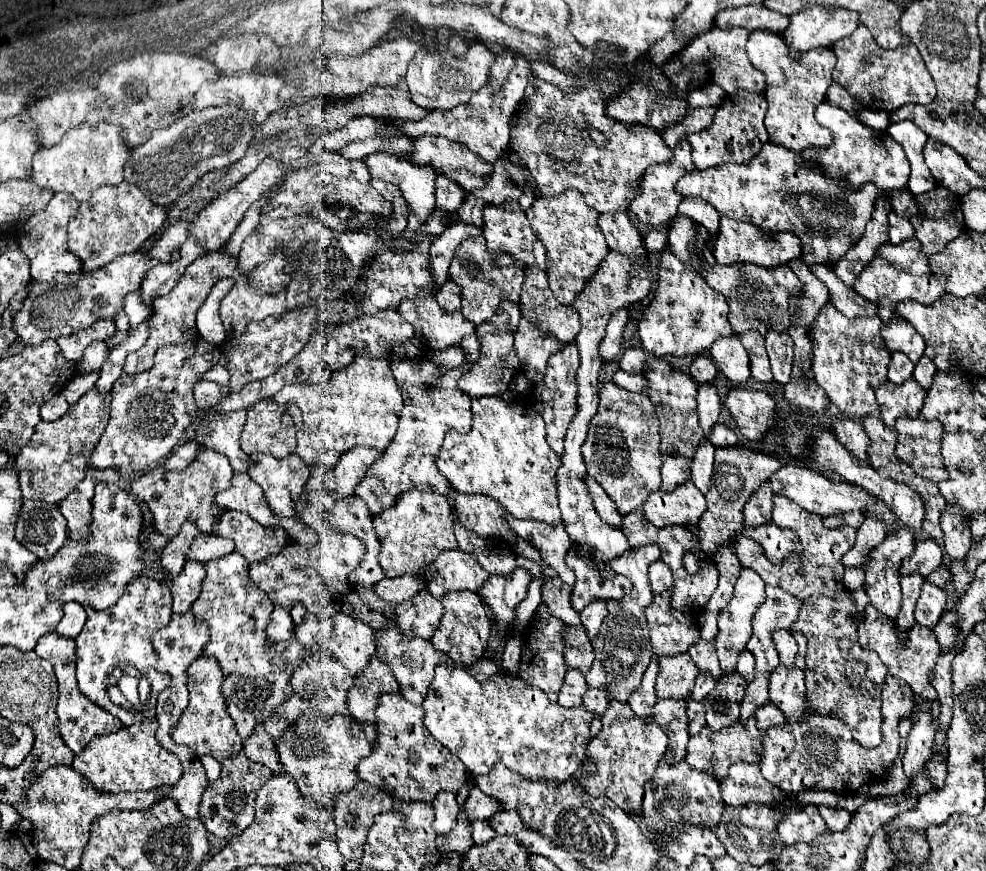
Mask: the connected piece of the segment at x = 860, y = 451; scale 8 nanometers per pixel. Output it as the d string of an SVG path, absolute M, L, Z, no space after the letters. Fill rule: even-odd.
M837 419L837 421L833 421L833 427L835 427L837 441L843 443L843 447L849 449L849 453L857 461L863 461L865 465L869 465L871 463L871 461L867 461L869 437L867 437L867 433L863 433L861 425L851 419Z

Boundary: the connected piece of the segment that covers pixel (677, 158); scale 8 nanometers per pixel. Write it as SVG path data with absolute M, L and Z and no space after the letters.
M681 139L681 145L677 143L677 145L673 147L673 159L671 159L671 161L667 161L667 163L663 163L663 165L653 165L651 169L647 169L647 173L643 173L643 177L639 179L639 185L637 185L639 195L629 203L627 209L629 209L635 217L639 217L639 223L641 223L641 225L651 227L653 231L665 227L671 219L675 219L677 207L679 207L679 203L683 201L683 195L677 193L675 185L677 185L677 181L679 181L681 177L685 177L685 175L691 173L691 171L693 171L691 145L689 145L685 139Z

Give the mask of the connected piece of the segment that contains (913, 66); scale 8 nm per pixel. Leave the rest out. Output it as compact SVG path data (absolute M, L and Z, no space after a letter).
M859 25L849 37L839 39L833 51L837 55L833 81L843 85L863 107L873 107L873 111L895 111L905 103L927 105L935 99L935 83L915 45L883 51L877 47L869 29Z

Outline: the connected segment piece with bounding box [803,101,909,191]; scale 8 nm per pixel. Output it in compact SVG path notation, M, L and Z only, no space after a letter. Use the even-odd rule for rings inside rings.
M823 101L815 109L815 119L833 131L835 143L829 149L805 149L803 159L807 163L819 165L827 175L843 179L847 177L851 187L859 187L863 183L873 181L881 189L903 189L909 179L909 161L905 157L903 147L887 133L887 131L873 131L869 127L863 127L857 119L853 119L849 113L843 113L843 109L835 109L835 105L827 105ZM883 169L891 169L891 183L887 183L887 173Z

